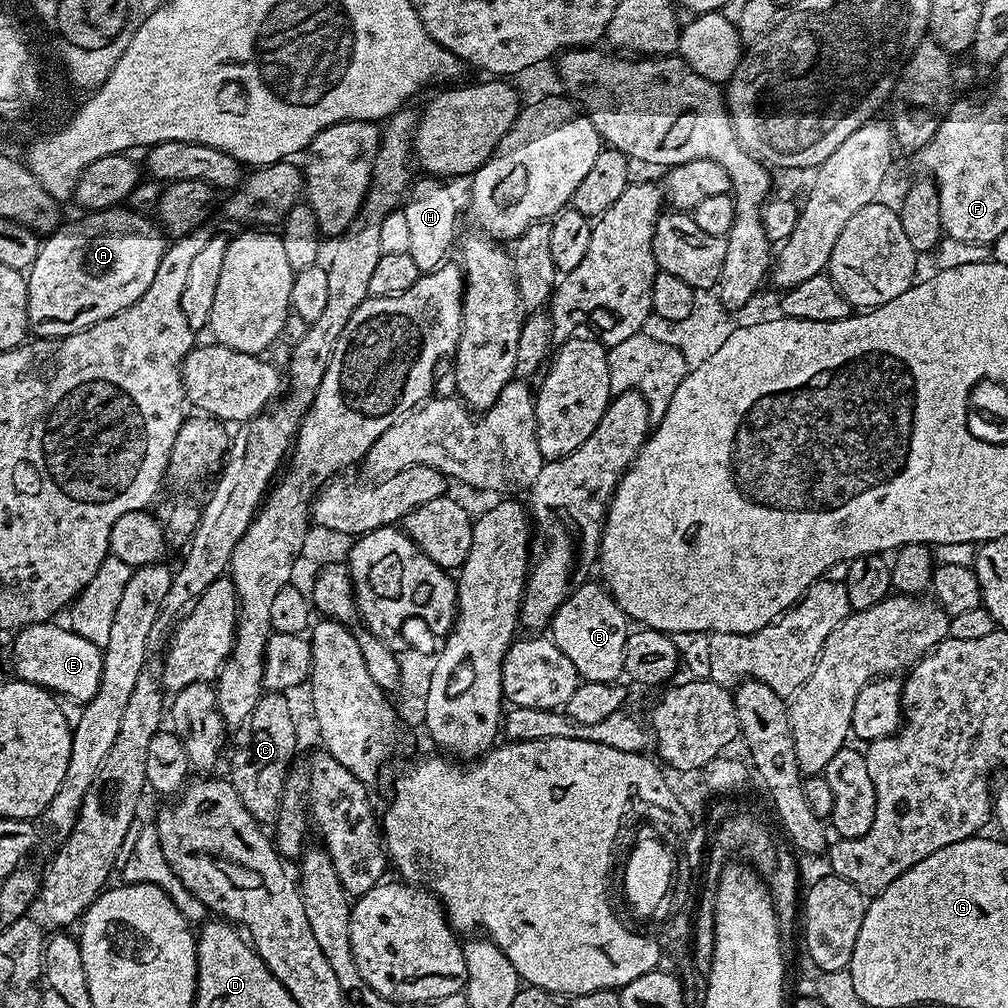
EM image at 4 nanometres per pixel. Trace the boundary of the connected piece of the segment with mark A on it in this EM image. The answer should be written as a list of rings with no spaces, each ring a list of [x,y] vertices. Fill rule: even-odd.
[[[117,206],[115,208],[103,208],[100,212],[90,212],[81,215],[81,217],[81,220],[78,221],[77,224],[72,224],[69,228],[65,228],[65,226],[56,228],[56,230],[39,245],[37,256],[32,262],[32,267],[27,269],[28,326],[33,337],[59,338],[69,336],[75,332],[86,330],[106,318],[114,318],[114,314],[126,310],[126,306],[134,306],[134,302],[138,302],[138,298],[142,298],[142,294],[146,294],[150,282],[154,282],[154,274],[158,271],[158,262],[162,262],[162,254],[166,247],[166,236],[153,221],[153,225],[148,221],[149,217],[145,215],[145,213],[133,212],[132,209],[127,206]]]

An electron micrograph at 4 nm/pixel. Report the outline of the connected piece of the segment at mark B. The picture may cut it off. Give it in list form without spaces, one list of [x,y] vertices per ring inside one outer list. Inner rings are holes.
[[[589,582],[574,590],[574,594],[570,594],[570,598],[566,598],[562,606],[558,606],[550,625],[550,639],[556,643],[558,650],[562,650],[562,654],[566,654],[566,658],[570,658],[570,662],[574,662],[574,670],[578,670],[581,678],[590,682],[615,684],[624,676],[626,638],[629,631],[630,621],[612,597],[612,593],[603,583]]]

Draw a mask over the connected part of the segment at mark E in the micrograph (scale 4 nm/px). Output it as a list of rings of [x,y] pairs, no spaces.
[[[56,622],[42,624],[29,624],[15,633],[16,641],[12,644],[12,672],[17,680],[25,680],[31,684],[37,684],[39,688],[46,688],[57,697],[69,696],[77,700],[77,705],[83,706],[98,694],[98,688],[102,682],[102,666],[104,665],[104,653],[94,642],[87,641],[73,632],[70,627],[59,628]]]

